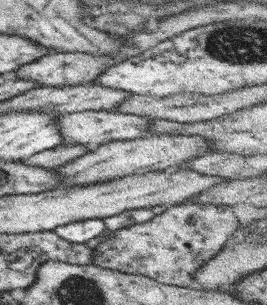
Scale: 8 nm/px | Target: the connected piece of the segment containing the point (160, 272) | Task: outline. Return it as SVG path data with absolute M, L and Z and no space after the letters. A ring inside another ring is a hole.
M186 201L153 215L148 221L112 231L93 249L92 264L187 288L196 268L222 250L224 241L240 231L238 225L232 206Z

